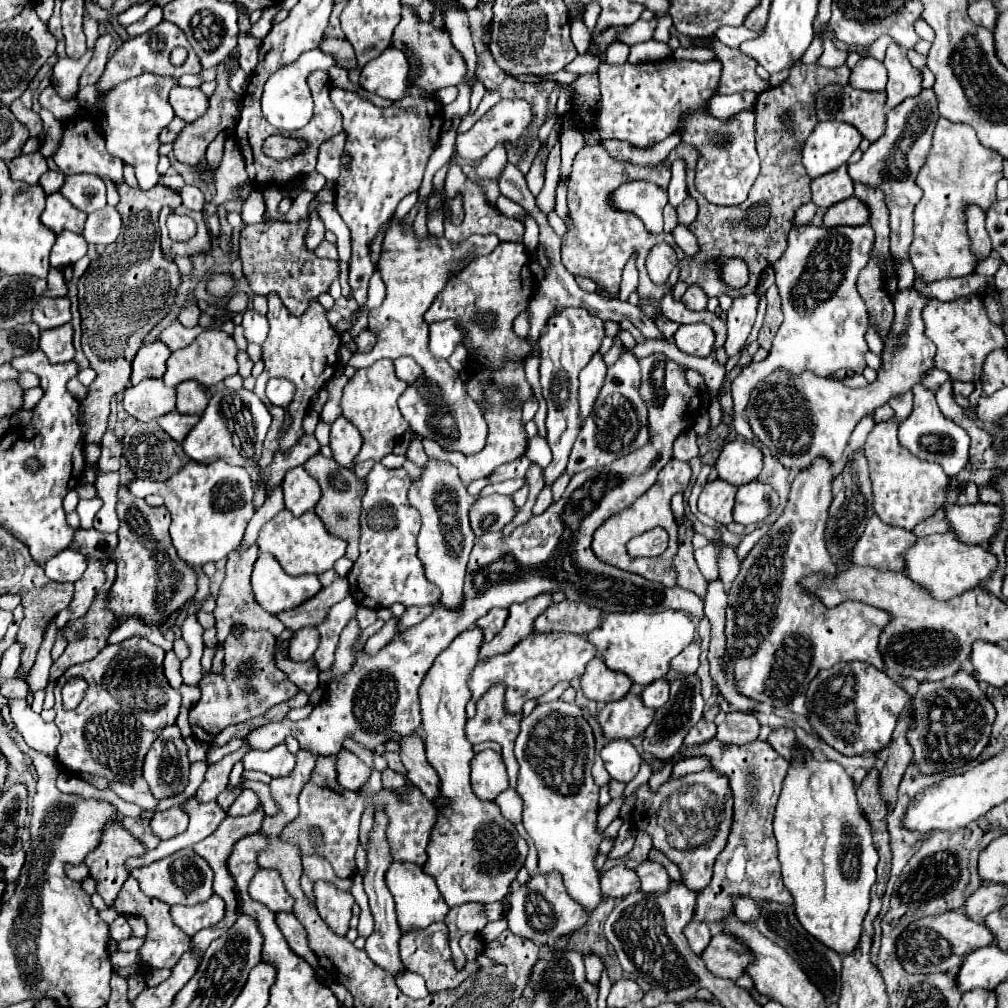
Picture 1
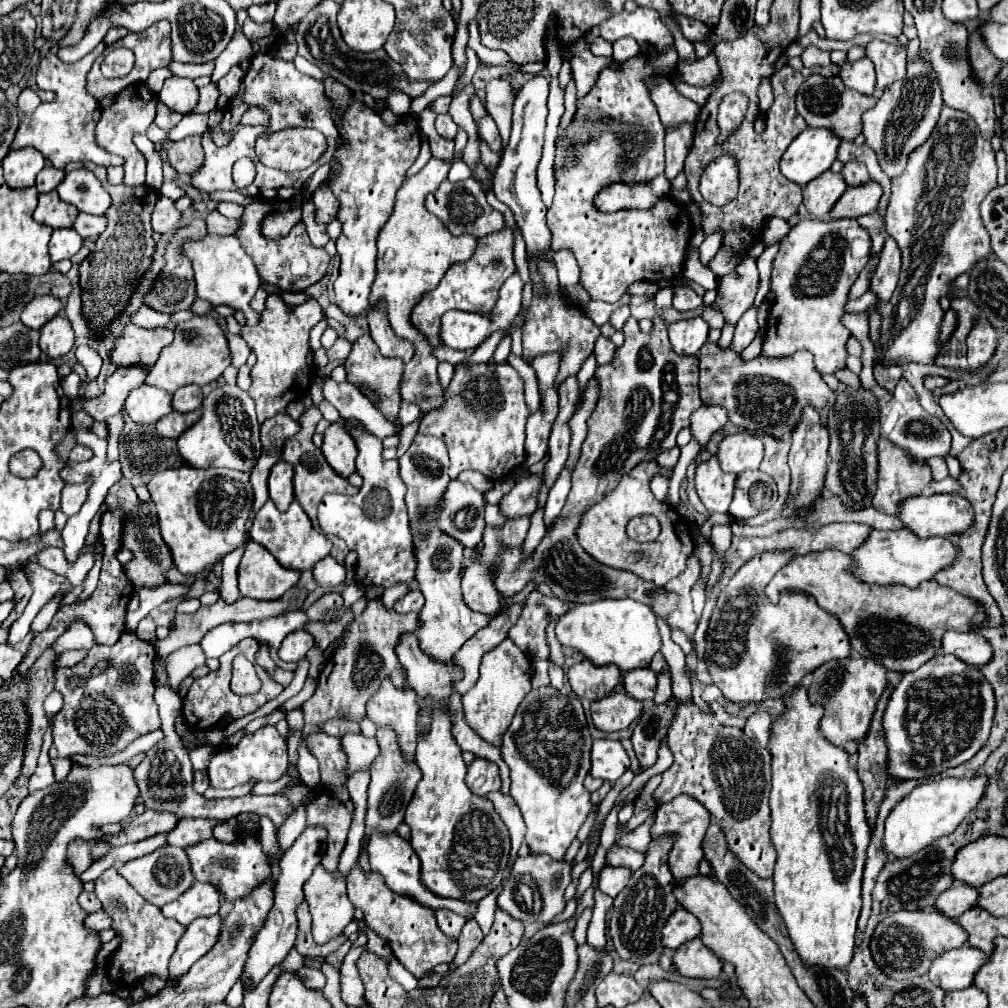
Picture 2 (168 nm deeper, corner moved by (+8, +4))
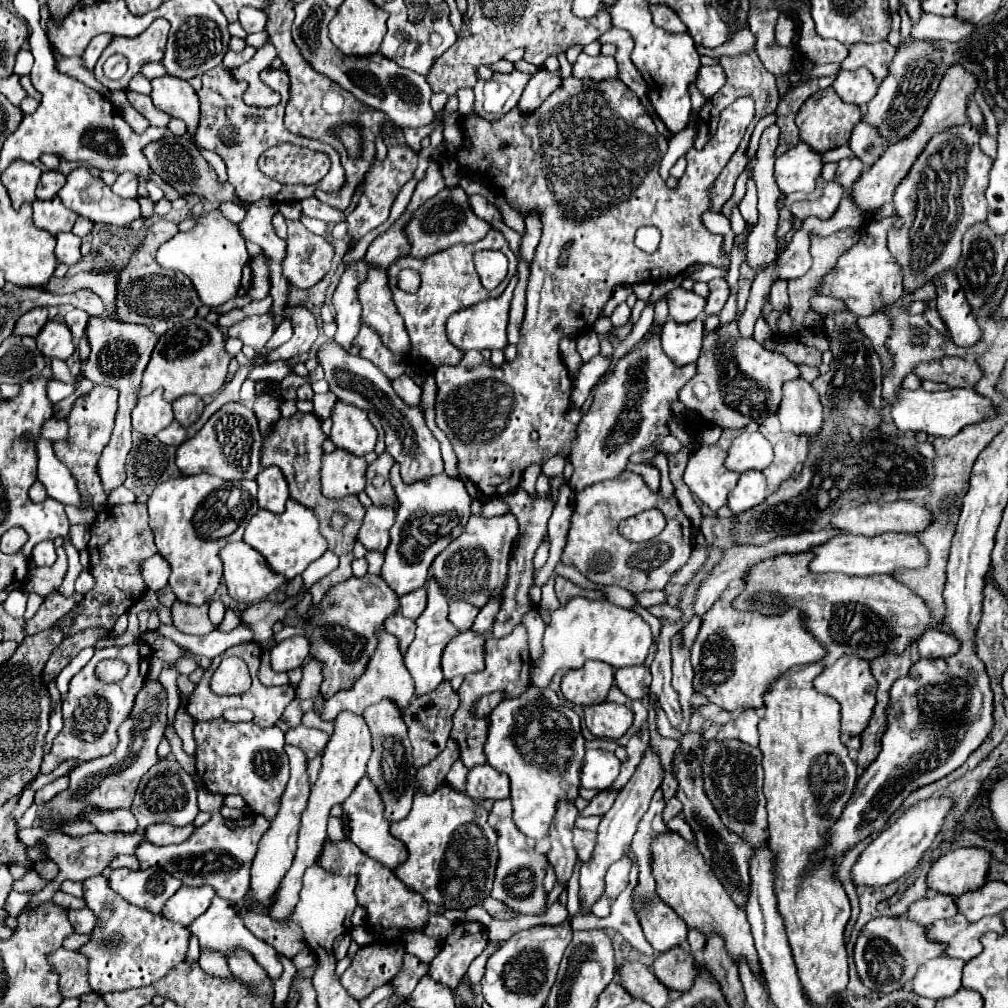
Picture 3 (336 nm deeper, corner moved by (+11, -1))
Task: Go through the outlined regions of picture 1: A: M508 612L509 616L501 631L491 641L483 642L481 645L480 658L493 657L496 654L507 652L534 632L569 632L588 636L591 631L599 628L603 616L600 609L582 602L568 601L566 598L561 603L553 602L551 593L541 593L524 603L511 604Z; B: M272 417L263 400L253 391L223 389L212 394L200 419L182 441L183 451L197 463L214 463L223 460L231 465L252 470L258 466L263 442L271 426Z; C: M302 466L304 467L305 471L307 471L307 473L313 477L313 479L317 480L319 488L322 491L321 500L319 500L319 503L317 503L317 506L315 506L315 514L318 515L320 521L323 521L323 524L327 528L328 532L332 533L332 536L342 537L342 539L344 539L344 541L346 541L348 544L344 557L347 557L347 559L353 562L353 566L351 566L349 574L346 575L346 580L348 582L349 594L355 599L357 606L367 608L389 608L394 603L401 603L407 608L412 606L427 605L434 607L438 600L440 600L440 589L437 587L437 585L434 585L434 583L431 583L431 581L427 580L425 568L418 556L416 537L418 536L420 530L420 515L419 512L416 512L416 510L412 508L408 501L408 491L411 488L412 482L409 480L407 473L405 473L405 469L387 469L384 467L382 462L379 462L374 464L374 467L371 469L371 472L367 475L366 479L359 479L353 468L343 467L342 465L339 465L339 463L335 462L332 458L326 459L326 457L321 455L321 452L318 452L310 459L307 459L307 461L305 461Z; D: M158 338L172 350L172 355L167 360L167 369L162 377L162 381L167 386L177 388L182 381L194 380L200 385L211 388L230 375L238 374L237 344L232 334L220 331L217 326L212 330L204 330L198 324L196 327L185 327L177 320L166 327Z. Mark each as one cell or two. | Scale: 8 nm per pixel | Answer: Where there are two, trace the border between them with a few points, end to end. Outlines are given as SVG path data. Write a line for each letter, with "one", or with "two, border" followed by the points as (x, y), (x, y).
A: two, border (554, 602), (533, 622), (534, 631)
B: one
C: two, border (366, 479), (366, 488), (361, 500), (361, 511), (358, 516), (359, 551), (354, 562)
D: two, border (204, 330), (187, 346), (172, 351)

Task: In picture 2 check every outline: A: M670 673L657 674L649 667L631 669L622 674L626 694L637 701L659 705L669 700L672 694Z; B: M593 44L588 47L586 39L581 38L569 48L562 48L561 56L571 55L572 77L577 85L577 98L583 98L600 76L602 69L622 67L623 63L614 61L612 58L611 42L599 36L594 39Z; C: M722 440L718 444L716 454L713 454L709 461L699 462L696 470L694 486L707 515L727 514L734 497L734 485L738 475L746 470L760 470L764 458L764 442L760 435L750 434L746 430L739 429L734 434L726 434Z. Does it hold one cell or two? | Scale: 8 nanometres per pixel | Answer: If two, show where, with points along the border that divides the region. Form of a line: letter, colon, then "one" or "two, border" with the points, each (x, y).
A: two, border (658, 674), (655, 693), (650, 702)
B: two, border (589, 47), (596, 55), (611, 56)
C: two, border (716, 454), (719, 465), (725, 471), (734, 472), (737, 475)

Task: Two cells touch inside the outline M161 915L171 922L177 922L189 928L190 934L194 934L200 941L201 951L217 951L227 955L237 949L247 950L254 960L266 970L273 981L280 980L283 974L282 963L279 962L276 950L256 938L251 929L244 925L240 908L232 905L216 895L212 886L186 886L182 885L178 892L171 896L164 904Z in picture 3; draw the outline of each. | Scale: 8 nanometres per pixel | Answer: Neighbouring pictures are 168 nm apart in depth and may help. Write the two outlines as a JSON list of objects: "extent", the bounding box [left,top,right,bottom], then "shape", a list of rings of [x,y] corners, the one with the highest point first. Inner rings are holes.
[{"extent":[161,885,216,927],"shape":[[[182,885],[178,892],[164,904],[161,915],[171,922],[188,927],[201,914],[207,912],[215,896],[216,891],[212,889],[212,886]]]},{"extent":[187,895,283,981],"shape":[[[216,895],[214,899],[212,899],[212,905],[209,906],[207,912],[201,914],[201,916],[196,918],[187,928],[189,928],[190,934],[194,934],[200,941],[199,947],[201,951],[217,951],[223,955],[227,955],[237,949],[247,950],[254,960],[266,970],[266,973],[268,973],[268,976],[270,976],[273,981],[280,980],[283,974],[283,966],[277,959],[278,955],[276,950],[252,934],[251,929],[249,929],[247,925],[244,925],[240,908],[232,905],[231,902],[227,902]]]}]

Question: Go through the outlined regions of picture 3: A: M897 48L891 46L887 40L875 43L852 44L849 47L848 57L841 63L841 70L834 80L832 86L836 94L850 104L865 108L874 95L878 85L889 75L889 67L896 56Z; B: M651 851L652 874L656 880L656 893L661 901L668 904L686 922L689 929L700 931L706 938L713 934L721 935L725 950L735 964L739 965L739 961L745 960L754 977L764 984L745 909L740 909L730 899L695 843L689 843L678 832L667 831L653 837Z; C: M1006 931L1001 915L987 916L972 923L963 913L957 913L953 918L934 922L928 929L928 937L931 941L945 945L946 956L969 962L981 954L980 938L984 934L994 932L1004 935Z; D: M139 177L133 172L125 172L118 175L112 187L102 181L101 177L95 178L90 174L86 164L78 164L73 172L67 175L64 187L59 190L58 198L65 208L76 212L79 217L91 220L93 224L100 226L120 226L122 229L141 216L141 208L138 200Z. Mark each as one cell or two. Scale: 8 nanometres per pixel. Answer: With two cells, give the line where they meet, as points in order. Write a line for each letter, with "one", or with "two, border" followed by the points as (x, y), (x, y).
A: two, border (841, 69), (854, 69), (864, 66), (878, 83)
B: one
C: one
D: two, border (111, 187), (117, 195), (135, 199)

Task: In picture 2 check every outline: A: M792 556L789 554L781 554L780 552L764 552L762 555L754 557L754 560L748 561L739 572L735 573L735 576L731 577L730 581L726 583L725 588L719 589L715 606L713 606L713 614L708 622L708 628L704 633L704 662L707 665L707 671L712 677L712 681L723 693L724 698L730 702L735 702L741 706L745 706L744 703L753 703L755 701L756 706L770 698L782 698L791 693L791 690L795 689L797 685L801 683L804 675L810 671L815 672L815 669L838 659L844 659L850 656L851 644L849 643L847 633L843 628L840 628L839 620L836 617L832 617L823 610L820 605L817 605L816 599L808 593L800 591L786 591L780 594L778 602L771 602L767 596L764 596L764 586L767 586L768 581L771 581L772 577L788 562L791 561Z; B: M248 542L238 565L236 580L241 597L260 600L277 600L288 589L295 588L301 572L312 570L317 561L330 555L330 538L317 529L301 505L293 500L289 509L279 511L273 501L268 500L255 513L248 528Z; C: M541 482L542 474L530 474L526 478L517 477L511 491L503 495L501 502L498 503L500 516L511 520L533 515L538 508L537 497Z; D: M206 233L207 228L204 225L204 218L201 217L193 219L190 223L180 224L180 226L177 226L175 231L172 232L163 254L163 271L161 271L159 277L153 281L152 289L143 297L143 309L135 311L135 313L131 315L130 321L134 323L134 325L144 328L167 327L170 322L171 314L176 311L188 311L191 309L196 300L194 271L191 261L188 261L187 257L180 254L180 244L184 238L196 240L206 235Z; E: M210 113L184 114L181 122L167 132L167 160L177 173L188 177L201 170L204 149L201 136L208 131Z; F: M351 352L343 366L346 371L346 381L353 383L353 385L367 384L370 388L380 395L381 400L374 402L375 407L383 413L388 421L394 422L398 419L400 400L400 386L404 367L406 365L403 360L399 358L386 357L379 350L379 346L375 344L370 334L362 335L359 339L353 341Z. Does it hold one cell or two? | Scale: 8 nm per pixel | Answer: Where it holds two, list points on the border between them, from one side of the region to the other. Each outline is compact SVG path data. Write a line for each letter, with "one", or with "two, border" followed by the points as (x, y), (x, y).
A: one
B: two, border (249, 539), (261, 544), (284, 567), (296, 569), (300, 572)
C: one
D: two, border (144, 306), (150, 306), (155, 310), (170, 315)
E: two, border (200, 136), (189, 135), (167, 143)
F: one

